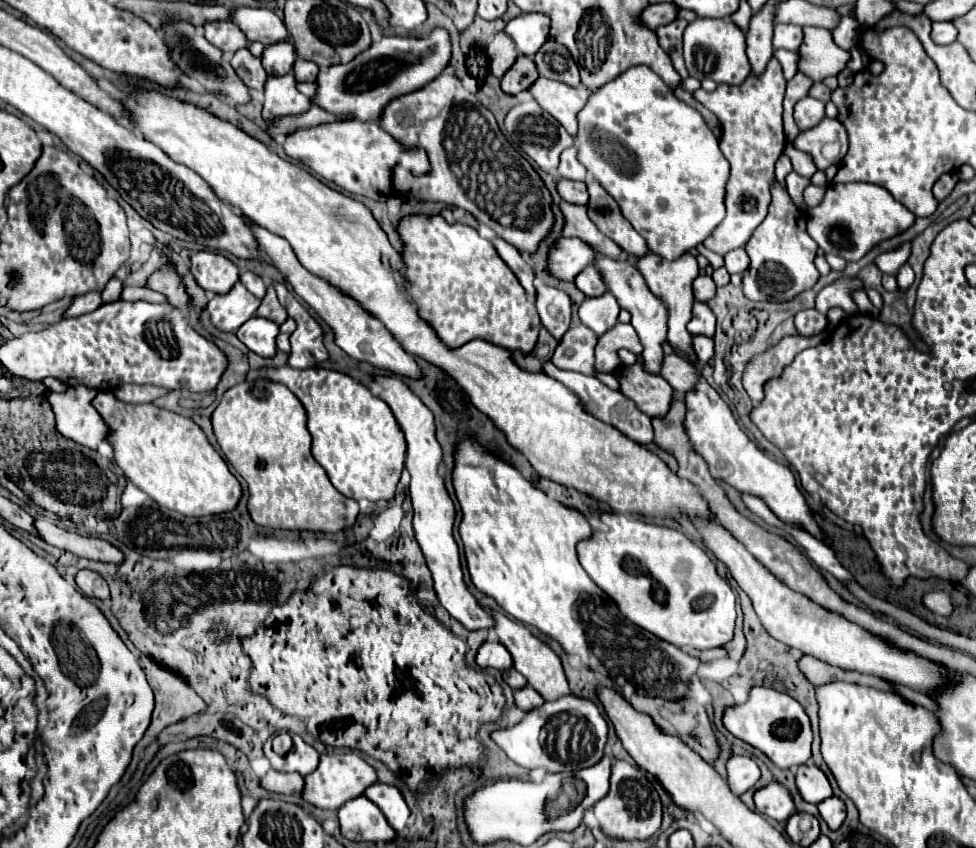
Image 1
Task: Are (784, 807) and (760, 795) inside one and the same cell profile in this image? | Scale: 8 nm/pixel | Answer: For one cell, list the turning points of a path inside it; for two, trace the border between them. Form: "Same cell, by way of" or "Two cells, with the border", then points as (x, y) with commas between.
Same cell, by way of (786, 803)

